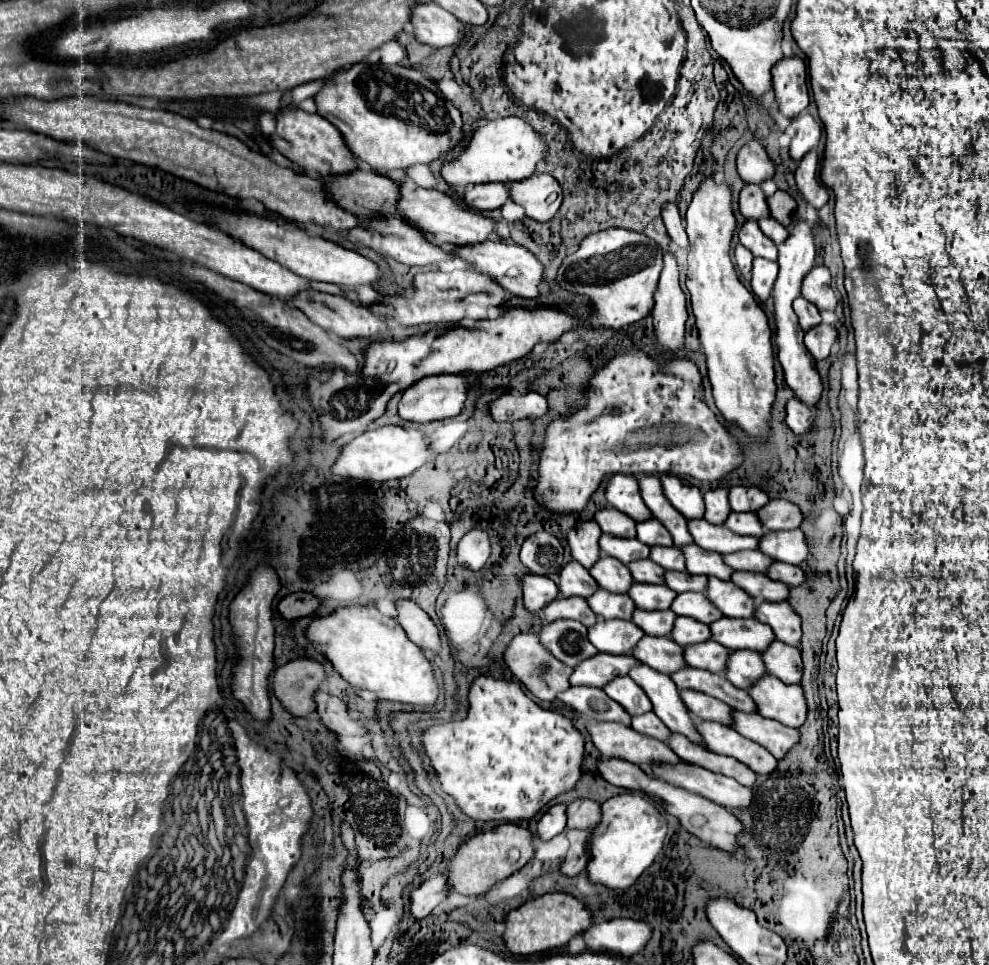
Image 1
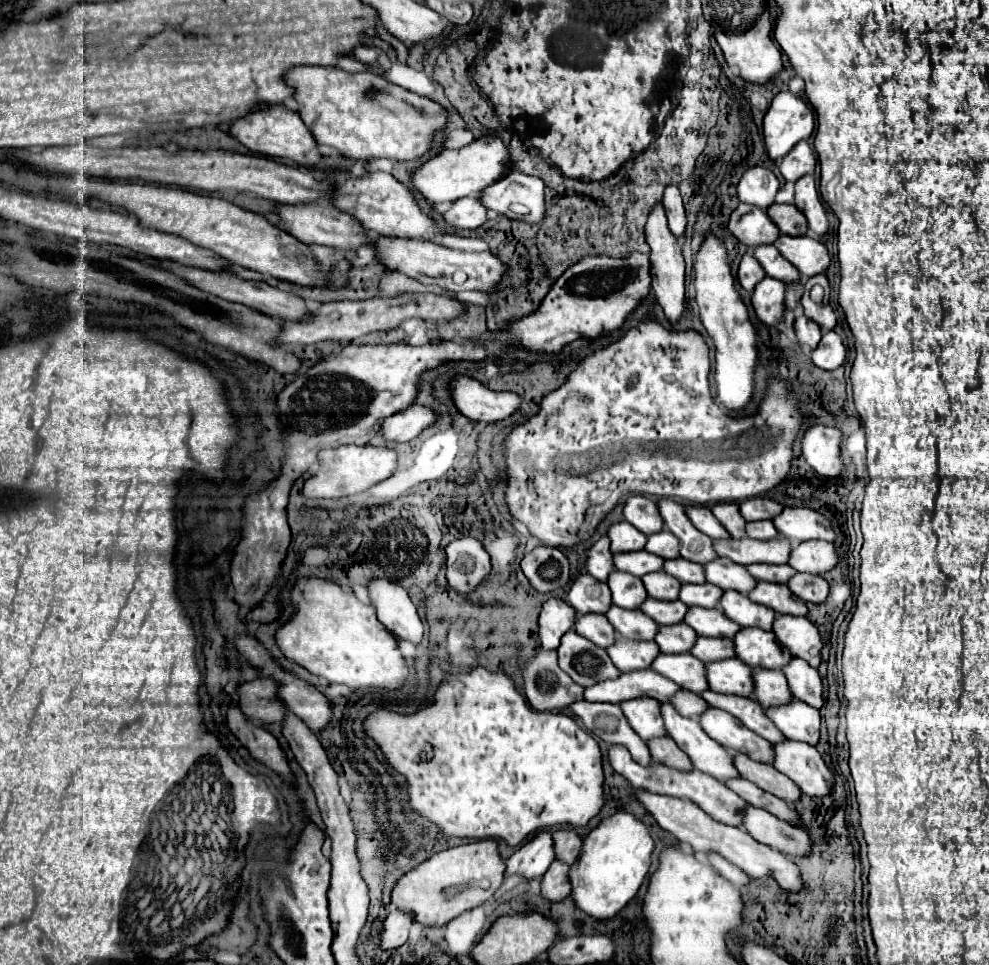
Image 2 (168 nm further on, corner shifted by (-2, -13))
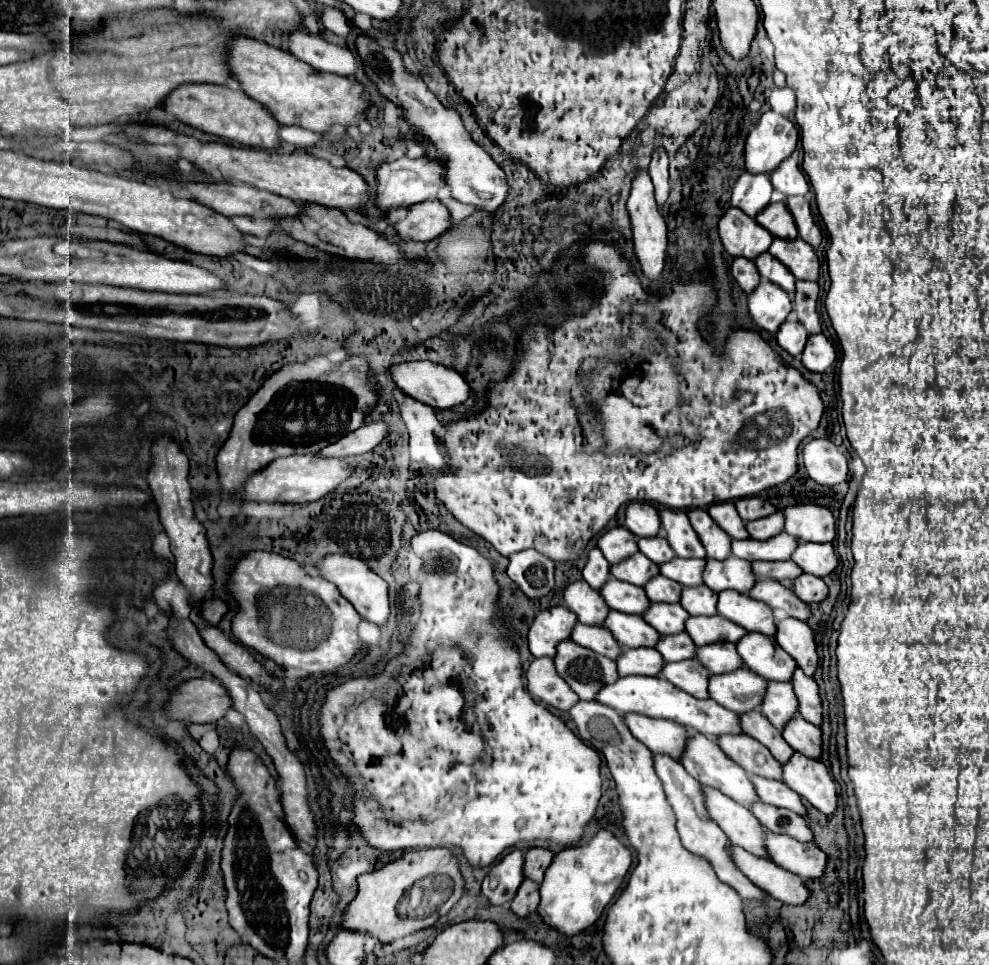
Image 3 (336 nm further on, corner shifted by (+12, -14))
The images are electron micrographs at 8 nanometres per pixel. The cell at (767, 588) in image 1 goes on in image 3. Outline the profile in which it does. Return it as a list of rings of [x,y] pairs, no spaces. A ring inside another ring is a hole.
[[[758,580],[756,586],[750,590],[750,596],[754,600],[760,600],[764,604],[768,604],[770,608],[782,608],[786,610],[792,618],[798,620],[808,620],[810,618],[810,606],[806,602],[802,602],[792,588],[784,586],[782,582],[774,582],[774,580]]]

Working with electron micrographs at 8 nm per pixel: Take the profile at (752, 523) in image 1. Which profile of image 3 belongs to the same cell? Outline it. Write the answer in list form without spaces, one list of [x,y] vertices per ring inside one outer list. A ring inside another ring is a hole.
[[[778,510],[772,516],[766,516],[762,520],[752,520],[746,524],[748,532],[756,540],[768,540],[784,530],[784,512]]]

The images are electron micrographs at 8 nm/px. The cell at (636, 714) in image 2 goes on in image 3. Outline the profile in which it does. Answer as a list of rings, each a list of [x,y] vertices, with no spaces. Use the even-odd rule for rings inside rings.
[[[626,714],[626,724],[630,732],[646,744],[654,754],[666,754],[680,760],[686,750],[688,730],[672,720],[654,720],[642,714]]]

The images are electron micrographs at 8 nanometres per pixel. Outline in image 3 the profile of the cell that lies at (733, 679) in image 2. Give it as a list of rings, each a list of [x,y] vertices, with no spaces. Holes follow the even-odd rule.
[[[740,668],[736,672],[710,678],[710,696],[720,706],[734,710],[738,714],[760,708],[760,700],[764,700],[766,688],[768,680],[756,676],[748,668]]]

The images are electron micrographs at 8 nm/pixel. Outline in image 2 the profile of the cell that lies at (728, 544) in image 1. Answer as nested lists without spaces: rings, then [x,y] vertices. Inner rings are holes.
[[[716,539],[714,551],[720,557],[728,557],[738,565],[750,563],[786,563],[790,555],[788,539],[772,539],[772,541],[756,541],[756,539]]]

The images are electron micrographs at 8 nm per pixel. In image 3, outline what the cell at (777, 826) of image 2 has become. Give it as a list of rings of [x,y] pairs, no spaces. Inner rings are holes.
[[[768,832],[766,848],[778,866],[804,880],[818,880],[824,876],[828,856],[814,842],[798,842],[790,836]]]

